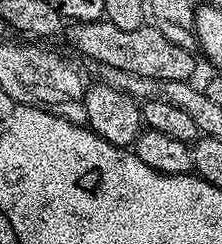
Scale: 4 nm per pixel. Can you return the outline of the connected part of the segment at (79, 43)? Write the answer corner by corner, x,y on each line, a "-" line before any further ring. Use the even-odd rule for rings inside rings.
106,18
95,19
89,23
72,23
67,28
66,38
72,42
72,47
76,51
81,51
88,59
93,59
93,64
110,65
114,69
122,69
126,73
138,73
138,77
154,77
155,79
165,79
166,81
191,80
192,74
196,71
196,55
191,51
182,49
182,45
174,45
168,38
162,37
158,29
151,25
145,25
133,32
118,29

